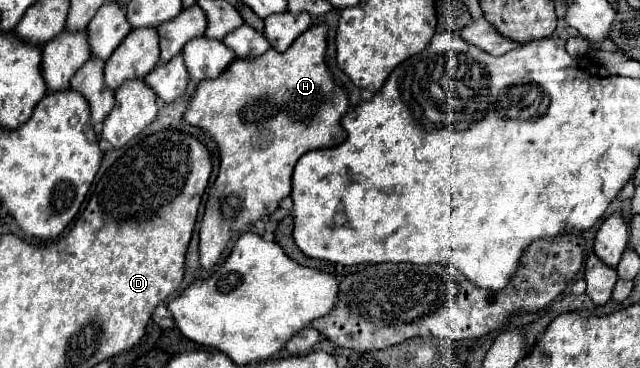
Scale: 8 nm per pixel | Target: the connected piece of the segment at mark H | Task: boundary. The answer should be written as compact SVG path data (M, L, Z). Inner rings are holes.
M313 26L305 30L285 52L269 48L257 58L237 58L231 66L213 80L205 80L197 86L189 98L183 120L201 128L217 144L219 174L209 188L205 214L199 228L199 264L203 270L211 270L235 232L245 232L255 220L271 216L283 198L291 194L291 174L295 162L311 150L333 148L345 140L345 130L339 120L345 114L349 100L347 92L339 88L325 64L327 50L327 26Z

